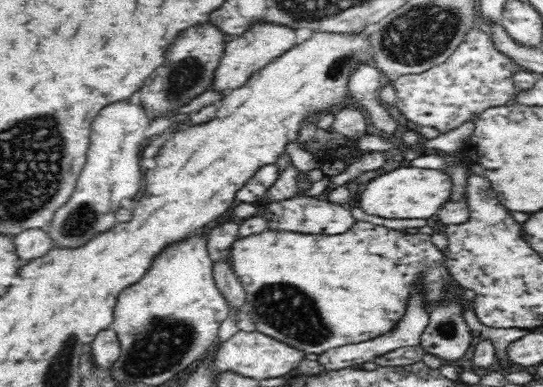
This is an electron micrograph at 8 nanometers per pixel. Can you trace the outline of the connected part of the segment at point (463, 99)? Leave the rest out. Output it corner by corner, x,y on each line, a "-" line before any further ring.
478,25
470,28
454,53
440,65
422,74
403,76
394,81
398,111
404,121
420,127
433,127
440,134
460,127
474,115
490,107
509,104
515,97
513,75
515,63
494,49
489,35

